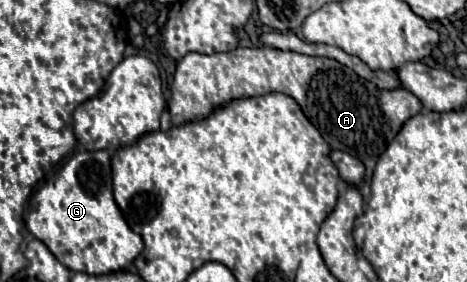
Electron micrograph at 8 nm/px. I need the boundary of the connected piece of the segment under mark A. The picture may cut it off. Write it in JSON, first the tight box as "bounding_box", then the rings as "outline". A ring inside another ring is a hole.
{"bounding_box":[168,48,422,176],"outline":[[[234,48],[230,52],[216,54],[186,54],[174,74],[172,98],[168,104],[174,124],[186,124],[192,120],[206,118],[214,108],[234,100],[260,96],[268,92],[282,92],[292,96],[306,118],[318,128],[322,138],[334,148],[360,158],[366,166],[366,176],[370,176],[376,158],[386,150],[388,142],[396,136],[396,130],[422,110],[422,102],[404,88],[380,90],[370,80],[360,78],[354,70],[332,58],[306,56],[298,52],[282,52],[272,48],[272,62],[266,58],[264,48]],[[364,94],[364,106],[362,106]]]}

